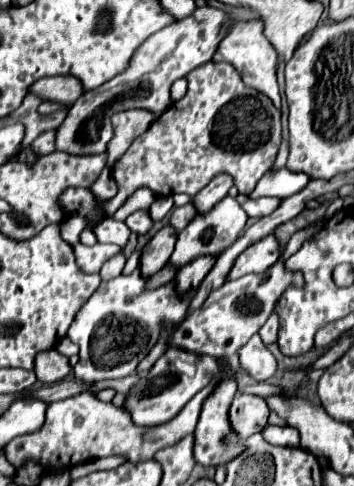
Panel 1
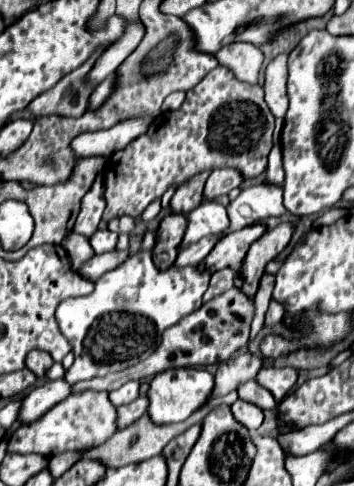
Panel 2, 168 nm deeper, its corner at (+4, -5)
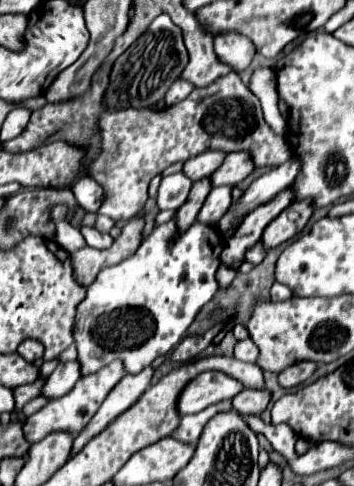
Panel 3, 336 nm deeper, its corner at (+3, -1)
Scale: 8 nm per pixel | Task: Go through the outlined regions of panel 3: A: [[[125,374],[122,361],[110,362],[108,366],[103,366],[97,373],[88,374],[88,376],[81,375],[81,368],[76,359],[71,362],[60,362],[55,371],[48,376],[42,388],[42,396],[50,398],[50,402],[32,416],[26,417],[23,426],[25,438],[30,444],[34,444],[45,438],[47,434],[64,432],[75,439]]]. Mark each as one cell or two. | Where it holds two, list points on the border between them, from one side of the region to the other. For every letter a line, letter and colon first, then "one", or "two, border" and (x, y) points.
A: two, border (81, 375), (66, 393), (50, 399)

